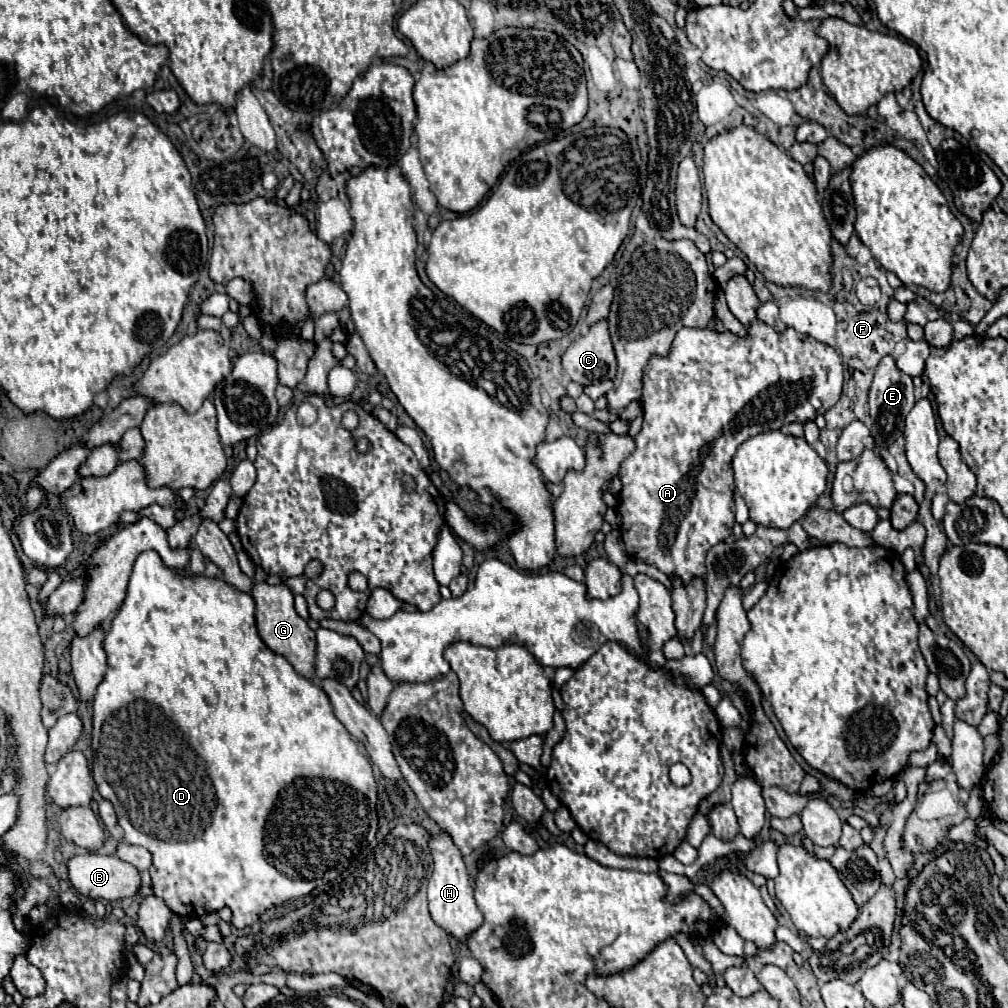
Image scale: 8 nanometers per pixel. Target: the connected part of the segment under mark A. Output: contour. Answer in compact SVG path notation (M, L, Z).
M756 321L748 327L748 337L740 339L726 333L716 333L710 329L682 329L678 331L674 343L672 343L672 351L666 357L654 357L650 359L648 367L646 367L646 375L644 375L644 395L642 395L642 409L644 409L644 425L640 429L640 433L634 437L636 449L632 451L632 455L620 465L618 477L622 481L622 491L620 491L620 501L618 501L618 513L622 517L622 525L620 525L620 533L622 533L622 541L626 545L626 553L628 557L648 563L656 569L660 569L666 575L674 575L678 577L682 583L690 583L694 577L704 577L706 575L706 567L704 567L704 557L708 553L708 549L720 541L724 541L730 533L732 533L732 525L734 525L734 499L732 499L732 491L734 491L734 479L732 479L732 457L738 449L738 445L742 445L746 439L764 433L764 431L772 431L772 429L784 429L786 425L790 425L792 421L796 423L806 423L816 419L818 415L824 415L830 407L836 405L836 401L842 395L842 375L844 375L844 365L840 355L828 347L826 343L820 343L812 337L806 337L794 329L786 329L784 333L776 333L772 327L766 327L762 321Z

